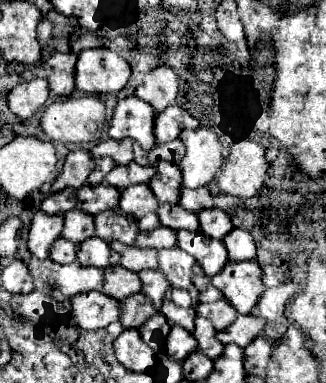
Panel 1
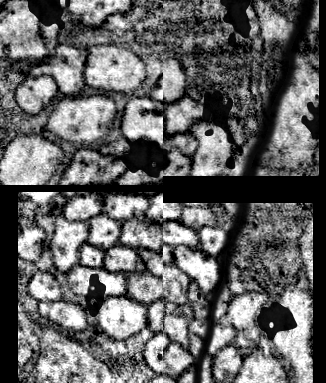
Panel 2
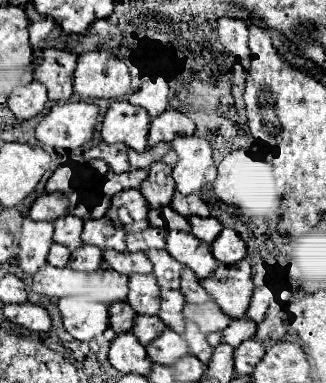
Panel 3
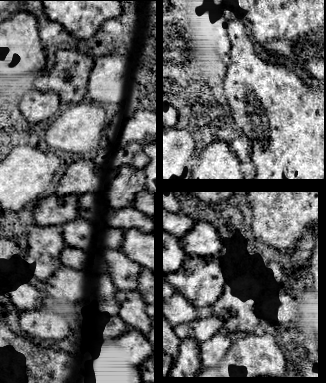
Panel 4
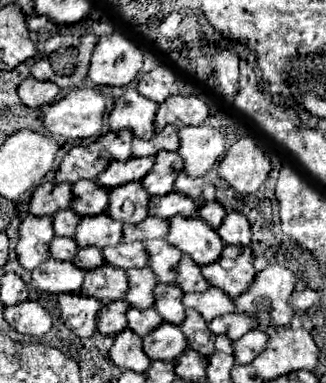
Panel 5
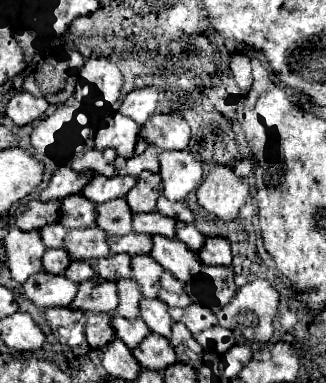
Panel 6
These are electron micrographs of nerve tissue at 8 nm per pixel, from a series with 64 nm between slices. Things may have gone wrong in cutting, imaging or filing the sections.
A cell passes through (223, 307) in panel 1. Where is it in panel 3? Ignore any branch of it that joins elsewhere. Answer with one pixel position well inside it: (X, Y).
(210, 319)

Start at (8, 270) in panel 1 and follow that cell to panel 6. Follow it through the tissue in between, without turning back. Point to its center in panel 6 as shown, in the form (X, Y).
(1, 303)

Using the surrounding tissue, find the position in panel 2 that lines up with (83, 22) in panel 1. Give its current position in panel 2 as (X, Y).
(93, 17)

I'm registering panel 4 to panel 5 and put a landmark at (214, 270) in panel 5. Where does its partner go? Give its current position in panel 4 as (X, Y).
(173, 278)

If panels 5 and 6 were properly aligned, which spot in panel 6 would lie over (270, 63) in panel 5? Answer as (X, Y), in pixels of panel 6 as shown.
(282, 49)

